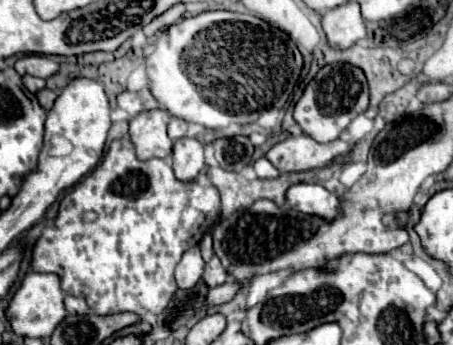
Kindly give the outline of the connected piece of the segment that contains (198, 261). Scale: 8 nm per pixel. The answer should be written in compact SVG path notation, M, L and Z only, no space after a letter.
M194 246L184 254L180 264L176 266L178 288L184 292L192 292L194 286L198 284L200 276L202 276L202 268L204 268L204 260L200 256L200 248Z

